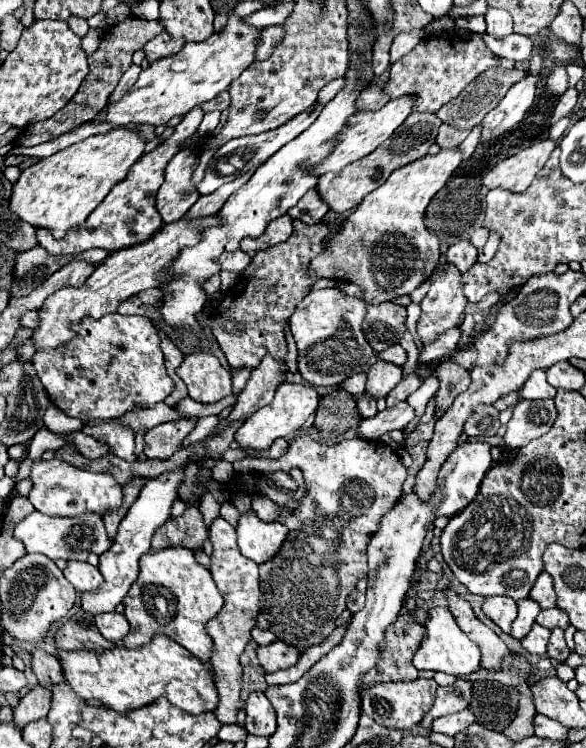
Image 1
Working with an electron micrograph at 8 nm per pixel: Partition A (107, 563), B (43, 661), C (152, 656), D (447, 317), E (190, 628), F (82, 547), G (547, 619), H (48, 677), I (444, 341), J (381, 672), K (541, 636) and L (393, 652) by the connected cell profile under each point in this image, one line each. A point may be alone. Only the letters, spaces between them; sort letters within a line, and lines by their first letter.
A
B H
C
D
E
F
G
I
J L
K

